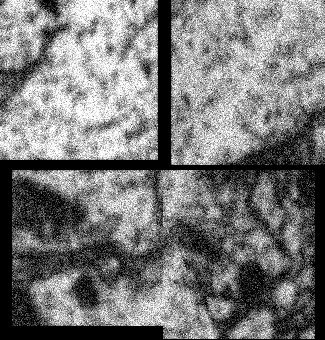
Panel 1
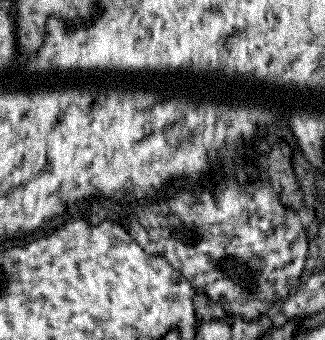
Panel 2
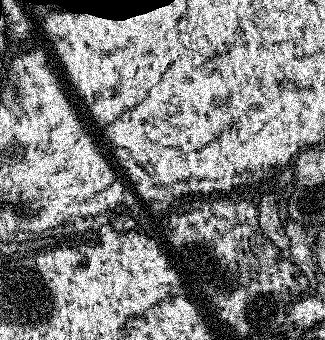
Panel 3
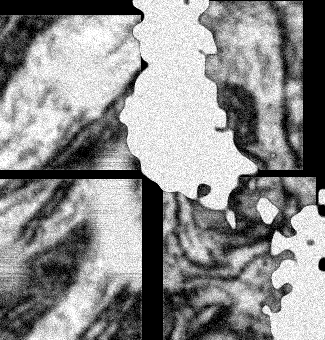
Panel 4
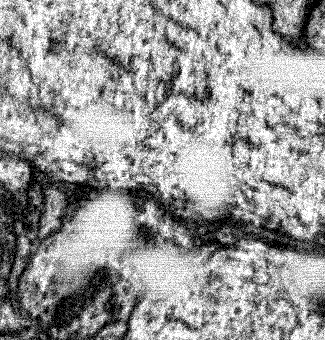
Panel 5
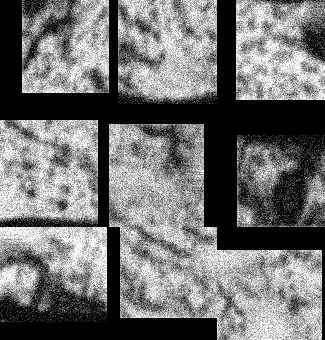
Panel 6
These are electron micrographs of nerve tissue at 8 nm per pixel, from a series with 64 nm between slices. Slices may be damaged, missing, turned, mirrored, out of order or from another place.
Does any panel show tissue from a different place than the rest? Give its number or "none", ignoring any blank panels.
4

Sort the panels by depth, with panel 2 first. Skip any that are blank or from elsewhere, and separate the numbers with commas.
2, 5, 6, 3, 1

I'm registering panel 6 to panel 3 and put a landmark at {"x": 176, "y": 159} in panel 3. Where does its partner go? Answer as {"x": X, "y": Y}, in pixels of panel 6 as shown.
{"x": 40, "y": 184}

